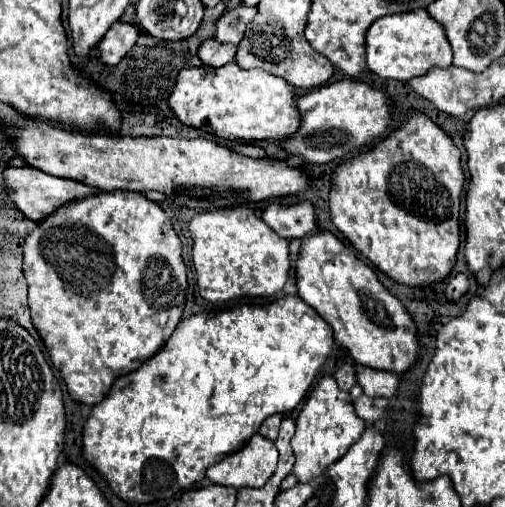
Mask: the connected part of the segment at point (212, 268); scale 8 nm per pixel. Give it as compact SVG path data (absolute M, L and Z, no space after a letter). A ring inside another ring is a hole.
M224 207L198 213L190 221L194 241L192 263L198 275L200 295L210 303L230 301L236 297L268 297L282 291L288 269L288 241L274 233L248 207Z

